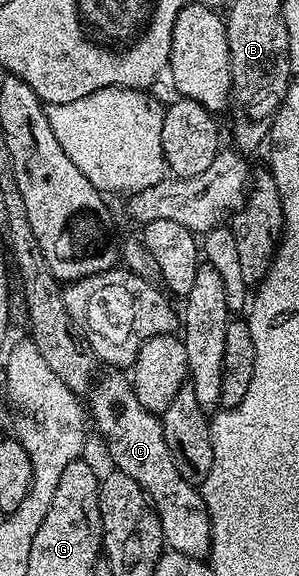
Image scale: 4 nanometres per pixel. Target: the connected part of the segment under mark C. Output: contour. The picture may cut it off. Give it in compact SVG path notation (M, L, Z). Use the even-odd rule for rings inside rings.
M105 371L94 380L88 394L87 409L91 421L97 424L101 437L105 440L105 449L113 460L112 468L123 475L131 475L139 487L149 497L153 509L159 515L165 544L174 553L191 555L202 559L208 558L213 542L211 519L201 498L198 486L187 483L171 459L171 451L165 442L160 416L147 411L135 399L133 382L124 372Z

